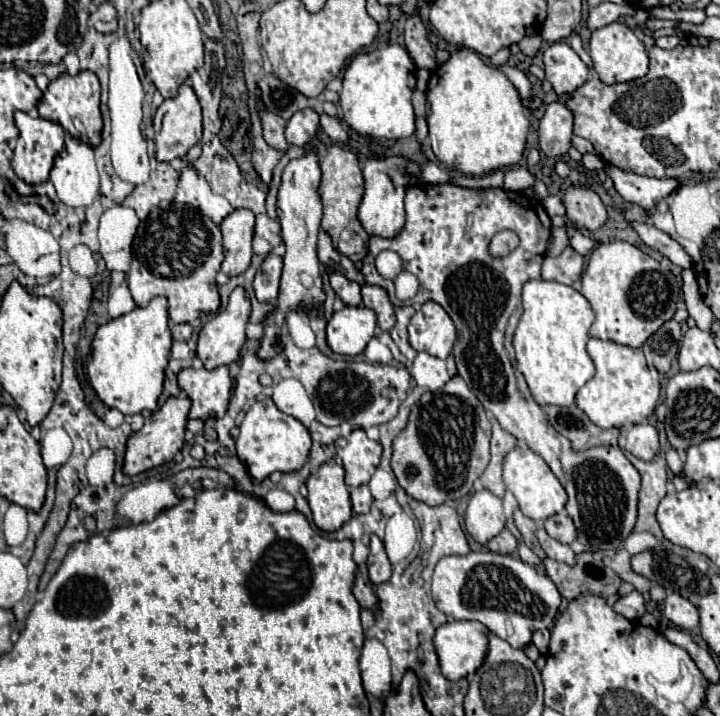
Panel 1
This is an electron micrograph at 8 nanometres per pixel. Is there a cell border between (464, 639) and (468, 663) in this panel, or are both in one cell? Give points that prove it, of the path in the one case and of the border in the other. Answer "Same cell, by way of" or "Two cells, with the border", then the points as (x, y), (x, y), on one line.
Same cell, by way of (471, 662)

